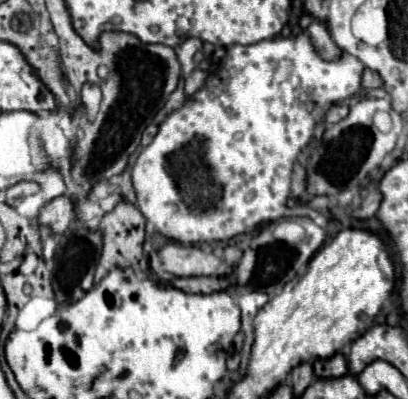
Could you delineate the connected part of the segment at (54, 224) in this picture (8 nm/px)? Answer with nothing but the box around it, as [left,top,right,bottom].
[36,197,76,235]

